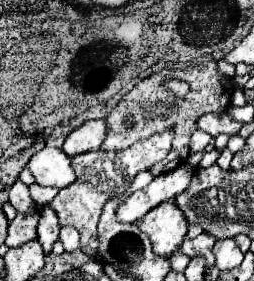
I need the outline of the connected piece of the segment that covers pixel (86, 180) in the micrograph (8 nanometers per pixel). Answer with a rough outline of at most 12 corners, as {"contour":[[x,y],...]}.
{"contour":[[173,128],[119,152],[71,158],[77,178],[51,200],[95,256],[97,220],[137,172],[161,162]]}

